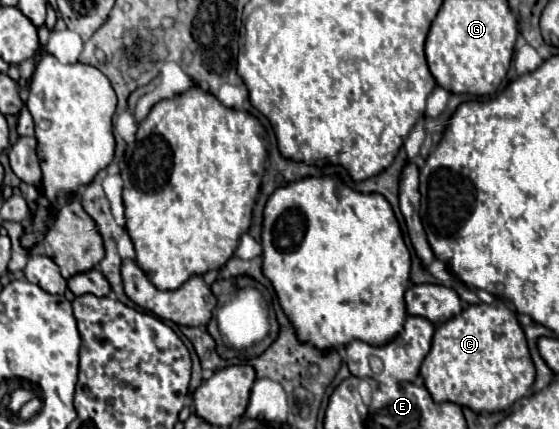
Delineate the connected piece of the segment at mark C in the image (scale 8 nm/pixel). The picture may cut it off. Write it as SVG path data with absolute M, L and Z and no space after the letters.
M501 299L495 303L477 303L469 305L463 313L439 325L431 343L431 351L427 353L421 365L421 377L425 381L427 391L431 393L435 403L455 403L461 407L469 407L475 413L495 413L509 409L517 399L527 395L529 387L535 381L535 367L529 357L525 333L517 321L515 311Z

